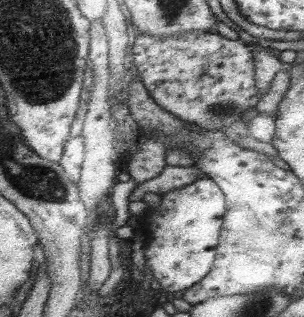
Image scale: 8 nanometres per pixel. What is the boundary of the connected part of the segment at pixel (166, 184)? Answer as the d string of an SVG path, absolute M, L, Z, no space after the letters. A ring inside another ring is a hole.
M168 165L162 174L153 180L141 183L134 194L134 198L140 198L144 192L154 192L160 196L176 190L178 188L186 188L194 182L198 182L198 174L202 170L196 168L195 165L188 167Z

